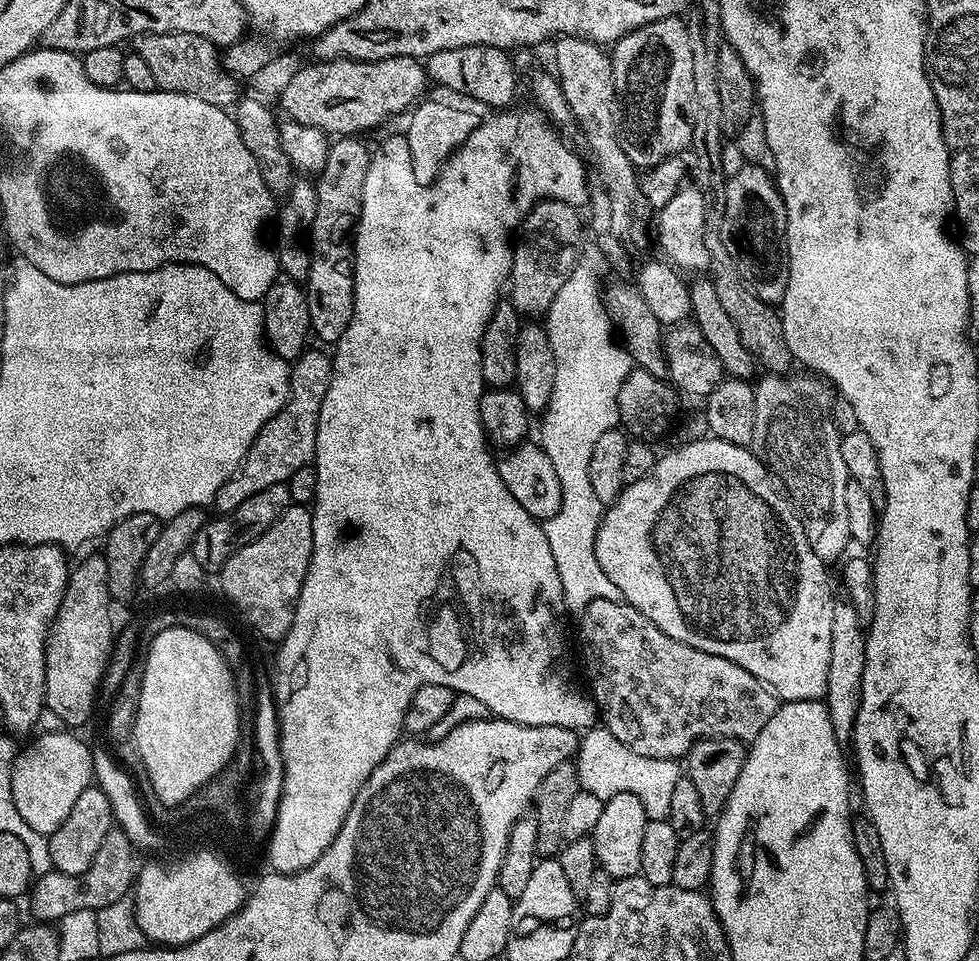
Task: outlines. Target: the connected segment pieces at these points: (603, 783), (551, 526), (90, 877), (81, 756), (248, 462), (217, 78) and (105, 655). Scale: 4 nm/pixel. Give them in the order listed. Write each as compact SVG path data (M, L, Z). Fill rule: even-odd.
M593 726L579 737L574 763L578 782L583 791L594 794L602 801L609 800L614 794L623 792L634 794L634 798L638 798L638 802L642 802L649 820L667 820L670 814L672 791L674 791L675 784L682 779L682 768L676 760L642 757L641 754L636 754L630 746L620 742L605 726Z
M585 262L577 263L576 269L566 278L562 290L550 302L550 310L546 313L546 331L550 338L550 346L554 350L556 369L554 370L554 394L550 394L548 407L542 413L544 421L540 424L540 449L550 458L554 466L554 474L558 474L560 487L560 505L549 520L543 521L546 542L550 542L550 554L554 554L554 566L558 566L558 578L562 580L562 594L565 609L579 614L585 606L595 600L614 602L621 599L618 586L606 578L602 566L598 566L598 558L594 554L594 542L598 534L598 526L602 515L602 506L590 487L590 454L594 452L594 442L606 434L606 430L620 424L618 414L618 390L622 382L633 370L632 357L624 351L614 335L614 325L608 319L602 299L602 284L596 281L596 272Z
M113 826L106 834L90 870L77 876L53 870L35 879L27 897L28 904L36 915L33 917L40 922L59 922L75 911L88 910L97 913L100 908L127 897L133 891L138 875L136 856L138 849L130 838L121 828Z
M68 730L37 735L34 740L33 744L17 751L16 759L12 761L10 786L22 822L26 822L30 830L49 837L62 826L64 816L70 814L82 790L93 783L92 748Z
M305 350L291 365L291 369L288 401L282 410L278 410L278 414L274 414L274 418L270 418L270 422L266 422L266 426L262 426L238 470L218 490L214 501L217 513L227 514L238 510L246 498L254 498L254 494L262 494L262 490L275 484L287 484L294 470L302 470L313 463L318 414L322 410L322 398L326 398L332 377L332 356L329 353Z
M146 34L136 37L134 47L135 55L140 56L154 73L157 89L202 98L202 102L225 110L231 109L241 95L242 89L236 85L239 84L237 77L224 71L216 45L206 42L206 38L198 38L198 34Z
M103 555L88 556L68 574L68 585L62 602L48 628L46 642L46 707L54 710L69 729L76 730L92 716L101 681L112 655L112 607L114 601L108 589L108 571Z

